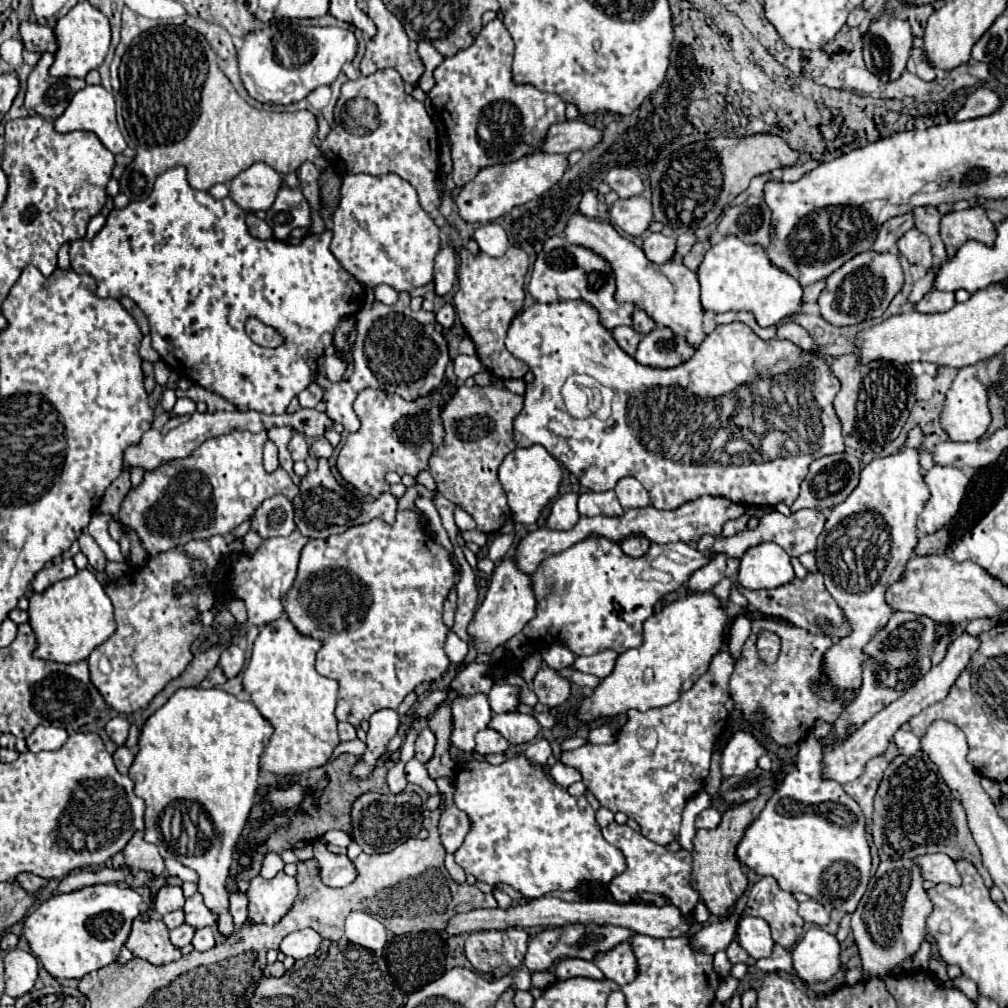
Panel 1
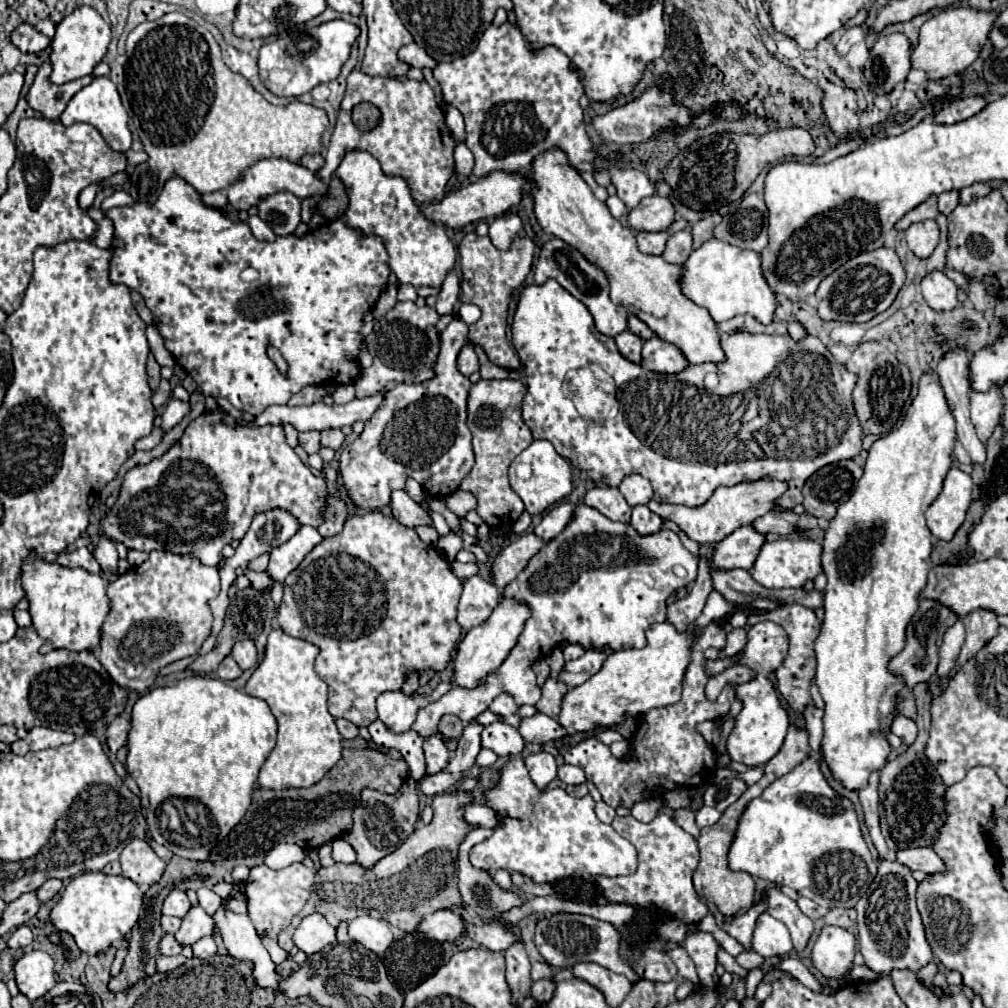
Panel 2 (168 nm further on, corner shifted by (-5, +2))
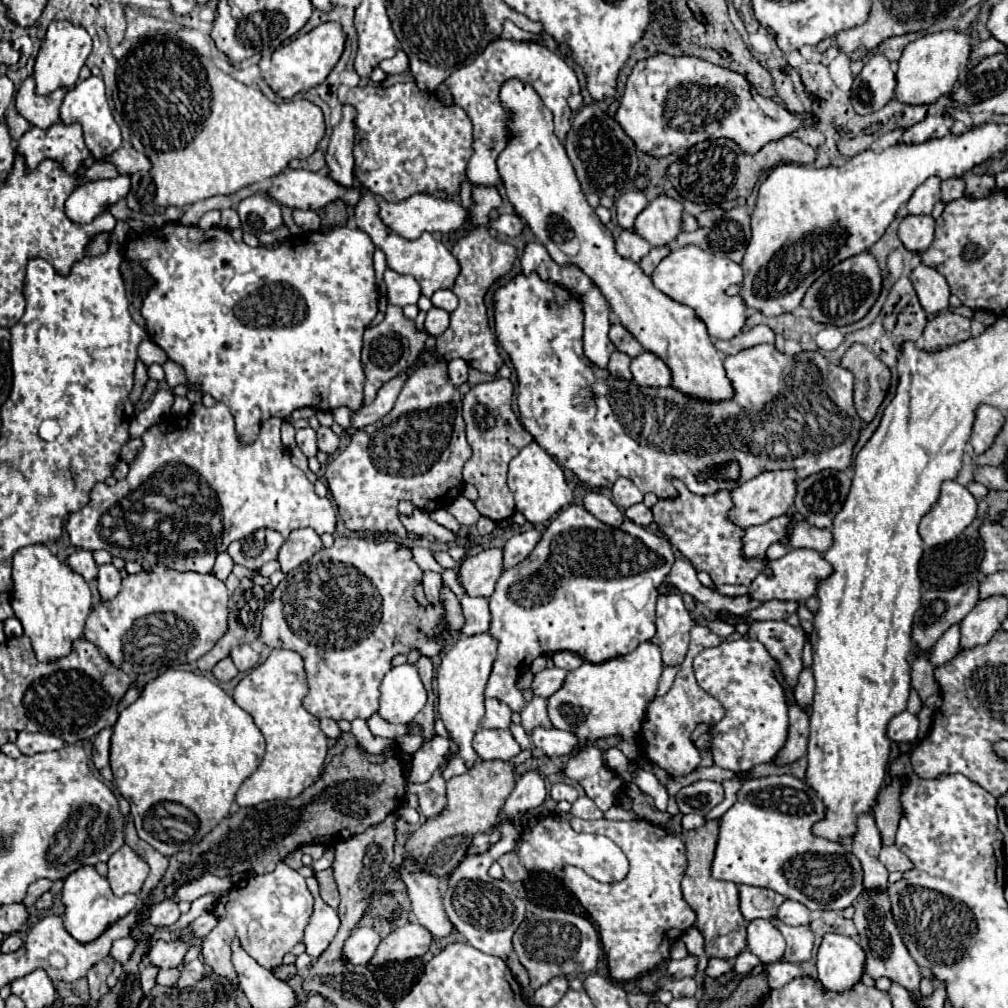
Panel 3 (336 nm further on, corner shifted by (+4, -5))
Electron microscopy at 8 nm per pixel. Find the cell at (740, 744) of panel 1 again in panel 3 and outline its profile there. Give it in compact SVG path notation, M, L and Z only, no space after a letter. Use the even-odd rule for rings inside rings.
M753 639L721 641L719 647L701 651L693 667L697 683L725 707L725 717L709 731L713 763L739 773L771 761L787 741L789 717L785 689L773 673L775 659L769 651Z

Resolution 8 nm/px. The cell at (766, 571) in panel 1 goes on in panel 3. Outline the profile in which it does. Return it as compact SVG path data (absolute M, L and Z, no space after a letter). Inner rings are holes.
M789 549L789 553L777 561L769 561L767 565L773 571L773 577L757 575L757 579L749 587L749 595L761 603L777 599L777 601L805 601L817 593L817 587L823 579L833 573L833 567L823 559L819 551L813 549Z

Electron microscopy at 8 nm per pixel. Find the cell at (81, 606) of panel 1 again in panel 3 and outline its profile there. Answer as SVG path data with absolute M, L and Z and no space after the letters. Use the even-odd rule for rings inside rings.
M33 543L33 545L19 549L13 557L13 591L11 591L9 603L15 611L15 617L21 621L25 635L31 639L37 659L49 663L49 661L57 661L57 659L65 657L71 651L73 641L83 637L83 627L91 613L93 599L91 599L89 585L85 583L85 579L79 573L71 571L71 567L65 561L59 561L57 555L53 555L47 545Z

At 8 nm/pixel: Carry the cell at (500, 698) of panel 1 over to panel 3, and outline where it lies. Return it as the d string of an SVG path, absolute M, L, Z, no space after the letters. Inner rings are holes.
M485 699L485 717L481 725L485 729L509 729L511 725L511 709L497 701L497 699Z

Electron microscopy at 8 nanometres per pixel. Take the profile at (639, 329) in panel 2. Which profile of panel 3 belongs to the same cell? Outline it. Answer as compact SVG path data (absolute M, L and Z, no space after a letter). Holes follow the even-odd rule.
M613 323L611 329L609 329L609 339L611 343L615 345L617 351L629 355L629 357L637 357L643 353L643 347L641 343L621 325L621 323Z

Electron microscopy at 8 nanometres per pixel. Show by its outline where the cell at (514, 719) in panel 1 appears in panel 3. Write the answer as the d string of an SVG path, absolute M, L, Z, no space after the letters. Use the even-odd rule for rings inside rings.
M535 729L531 733L531 741L537 749L541 749L547 757L563 757L571 755L573 749L577 747L579 739L571 735L569 731L559 731L559 729Z

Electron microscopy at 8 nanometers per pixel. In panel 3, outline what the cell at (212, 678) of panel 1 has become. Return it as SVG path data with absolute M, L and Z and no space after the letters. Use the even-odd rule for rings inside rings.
M225 657L221 659L215 667L213 667L213 675L219 679L219 681L229 681L237 675L237 667L233 665L233 659L231 657Z

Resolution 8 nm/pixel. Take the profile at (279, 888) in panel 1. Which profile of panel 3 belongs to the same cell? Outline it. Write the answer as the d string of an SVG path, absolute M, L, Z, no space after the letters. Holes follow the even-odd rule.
M279 863L275 871L265 875L249 875L237 881L227 895L223 895L213 913L217 915L217 927L211 929L201 941L203 961L217 977L229 979L231 989L239 989L237 973L231 963L231 941L237 937L243 951L255 957L255 961L273 971L283 963L283 957L303 939L303 929L313 915L313 895L307 889L305 877L295 869Z

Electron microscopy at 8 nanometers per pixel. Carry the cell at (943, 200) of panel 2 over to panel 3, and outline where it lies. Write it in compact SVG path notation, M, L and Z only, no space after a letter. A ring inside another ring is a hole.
M951 177L945 179L941 185L941 201L949 203L953 199L961 199L965 195L965 181L963 177Z

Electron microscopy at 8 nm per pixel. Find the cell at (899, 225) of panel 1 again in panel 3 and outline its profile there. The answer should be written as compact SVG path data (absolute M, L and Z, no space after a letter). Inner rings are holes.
M929 177L923 185L915 189L907 203L907 211L911 215L929 215L933 211L933 205L941 199L941 179Z

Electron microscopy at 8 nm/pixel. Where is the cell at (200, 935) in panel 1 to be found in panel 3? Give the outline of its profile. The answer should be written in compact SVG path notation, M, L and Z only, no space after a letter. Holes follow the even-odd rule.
M193 959L191 963L183 965L183 971L181 971L181 977L179 981L175 983L177 989L185 989L185 987L193 987L195 983L199 983L203 979L203 961L201 959Z

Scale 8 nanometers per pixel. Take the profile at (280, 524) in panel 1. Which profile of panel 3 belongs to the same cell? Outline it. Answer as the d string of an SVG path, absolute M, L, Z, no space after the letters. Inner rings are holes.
M259 529L249 537L231 543L227 553L237 565L243 565L247 569L261 569L263 563L277 559L277 553L283 541L285 539L277 531Z

